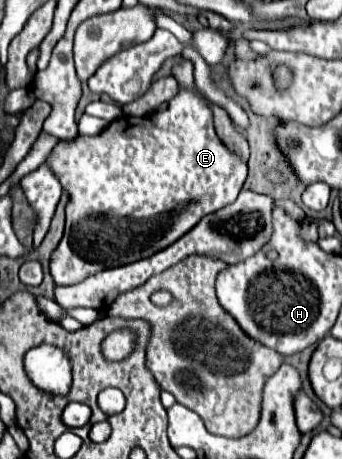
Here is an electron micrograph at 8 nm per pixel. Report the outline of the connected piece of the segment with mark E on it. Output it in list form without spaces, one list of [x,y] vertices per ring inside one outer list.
[[[179,63],[173,69],[173,77],[181,83],[181,91],[169,101],[167,109],[143,117],[119,117],[95,137],[81,135],[71,143],[59,143],[47,157],[53,173],[69,193],[65,235],[49,263],[57,285],[75,285],[97,271],[151,257],[183,237],[205,215],[237,199],[248,166],[217,139],[209,105],[191,89],[191,63]]]

